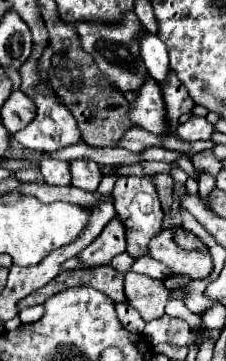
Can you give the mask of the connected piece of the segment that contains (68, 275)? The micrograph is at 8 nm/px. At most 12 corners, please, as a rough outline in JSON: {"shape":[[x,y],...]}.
{"shape":[[110,265],[62,271],[18,307],[44,305],[70,287],[94,287],[126,301],[124,275]]}

